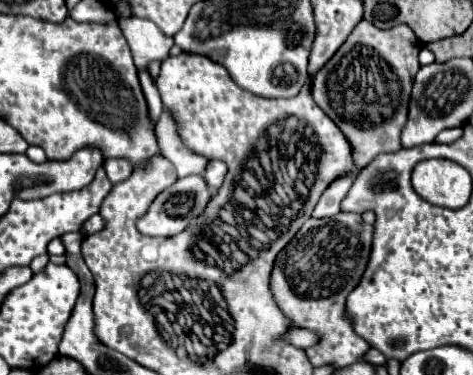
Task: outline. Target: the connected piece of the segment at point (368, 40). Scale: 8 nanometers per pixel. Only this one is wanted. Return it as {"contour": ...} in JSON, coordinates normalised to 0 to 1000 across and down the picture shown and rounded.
{"contour":[[[759,56],[734,109],[700,152],[700,163],[662,205],[666,275],[717,333],[742,387],[751,387],[751,440],[772,445],[805,408],[835,408],[848,397],[848,349],[860,328],[860,291],[869,264],[873,211],[886,189],[886,131],[894,120],[860,67],[835,67],[831,77],[797,77],[780,56]]]}

